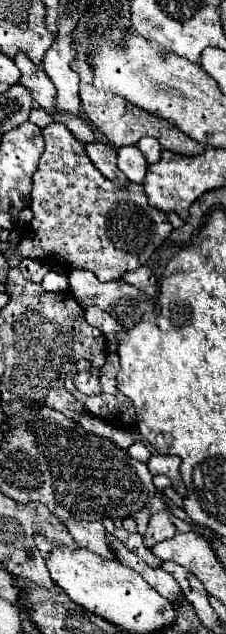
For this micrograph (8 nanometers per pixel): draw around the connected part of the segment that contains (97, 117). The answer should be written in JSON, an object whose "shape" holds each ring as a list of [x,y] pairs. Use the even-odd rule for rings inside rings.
{"shape":[[[74,60],[70,62],[70,68],[74,72],[78,72],[80,76],[80,100],[82,100],[82,110],[84,114],[88,116],[88,120],[110,140],[112,146],[120,148],[120,146],[130,146],[130,144],[136,144],[140,138],[144,136],[152,136],[152,138],[158,138],[158,142],[162,144],[162,148],[166,150],[172,150],[176,154],[186,154],[186,156],[194,156],[194,154],[200,154],[204,148],[200,142],[192,140],[190,136],[186,136],[178,126],[174,126],[172,122],[160,118],[160,116],[154,116],[150,112],[146,112],[144,108],[140,106],[134,106],[130,104],[126,98],[114,94],[114,92],[108,92],[108,90],[98,90],[94,88],[92,80],[94,80],[94,68],[86,62],[86,60]]]}

